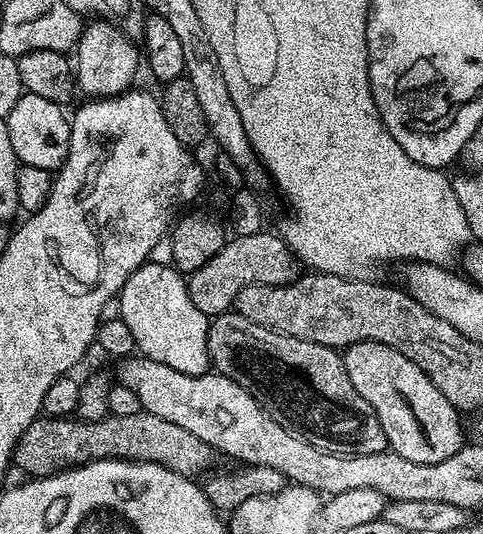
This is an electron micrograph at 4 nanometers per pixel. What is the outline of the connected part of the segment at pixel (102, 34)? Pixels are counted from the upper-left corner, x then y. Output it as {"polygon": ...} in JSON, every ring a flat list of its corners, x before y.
{"polygon":[[103,19,94,21,82,28,79,42,73,48,73,66,75,81,80,92,87,97,108,99,110,95,122,95,132,86,131,83,141,71,141,51,136,40,130,39,125,32,119,30]]}

